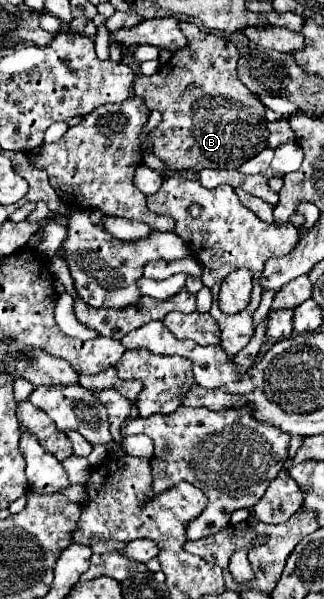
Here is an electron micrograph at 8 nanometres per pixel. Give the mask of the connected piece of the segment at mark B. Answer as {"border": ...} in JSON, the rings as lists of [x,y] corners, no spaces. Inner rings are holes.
{"border":[[[180,20],[178,26],[186,34],[188,46],[176,52],[170,58],[170,62],[162,64],[156,74],[138,76],[134,80],[134,92],[146,100],[146,106],[150,110],[158,110],[162,114],[162,122],[150,134],[152,152],[158,154],[158,158],[162,158],[174,170],[182,170],[186,166],[190,166],[192,170],[202,168],[236,170],[244,160],[252,158],[254,154],[266,148],[264,104],[246,86],[242,86],[242,82],[238,82],[236,76],[238,50],[230,40],[218,34],[202,32],[196,28],[194,22]]]}

